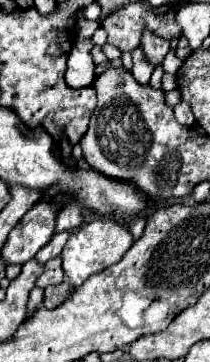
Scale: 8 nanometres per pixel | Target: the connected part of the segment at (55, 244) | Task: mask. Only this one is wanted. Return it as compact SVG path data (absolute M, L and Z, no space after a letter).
M61 232L61 234L55 234L37 254L35 254L35 260L39 262L39 264L45 264L47 260L51 260L51 258L57 258L59 254L61 254L61 250L63 250L63 244L67 242L67 238L69 238L69 234L71 232Z

